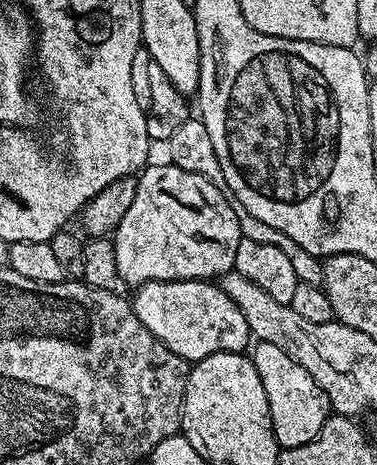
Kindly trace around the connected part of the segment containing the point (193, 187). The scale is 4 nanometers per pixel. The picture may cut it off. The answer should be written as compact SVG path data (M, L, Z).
M163 161L137 176L136 197L112 233L118 278L130 289L165 279L214 281L234 270L242 230L226 191Z

